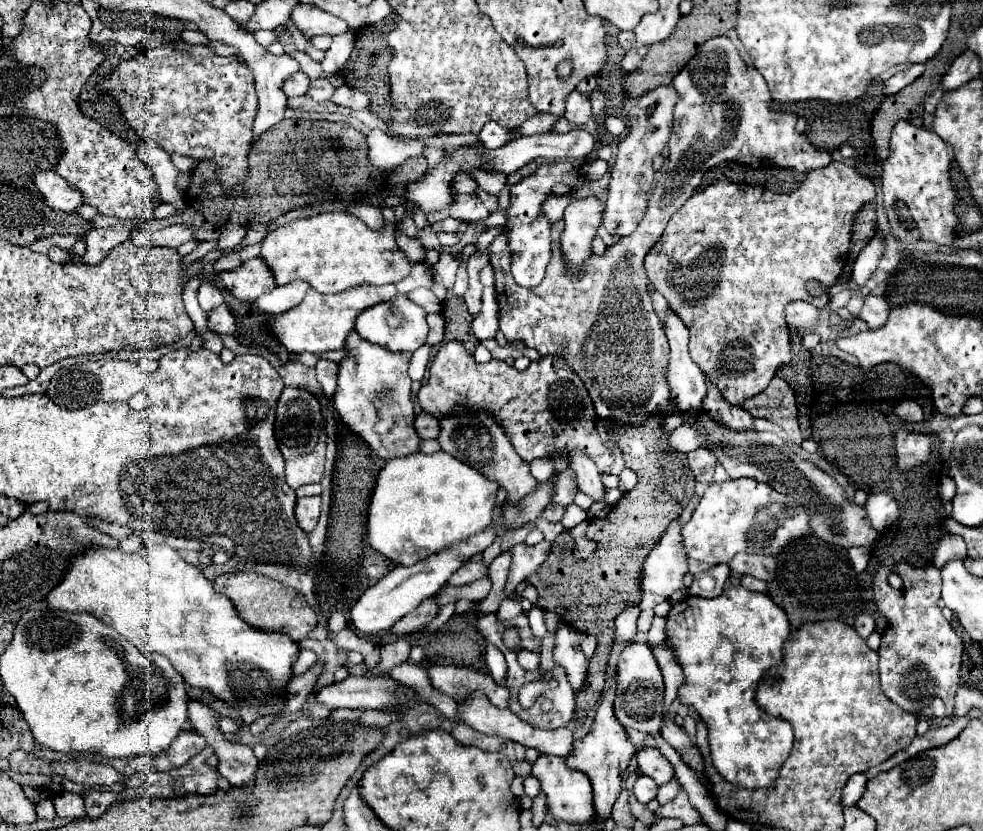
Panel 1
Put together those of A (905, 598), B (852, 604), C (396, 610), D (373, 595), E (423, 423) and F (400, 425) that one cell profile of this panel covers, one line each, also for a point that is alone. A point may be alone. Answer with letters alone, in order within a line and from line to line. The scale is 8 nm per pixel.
A
B
C D
E
F

